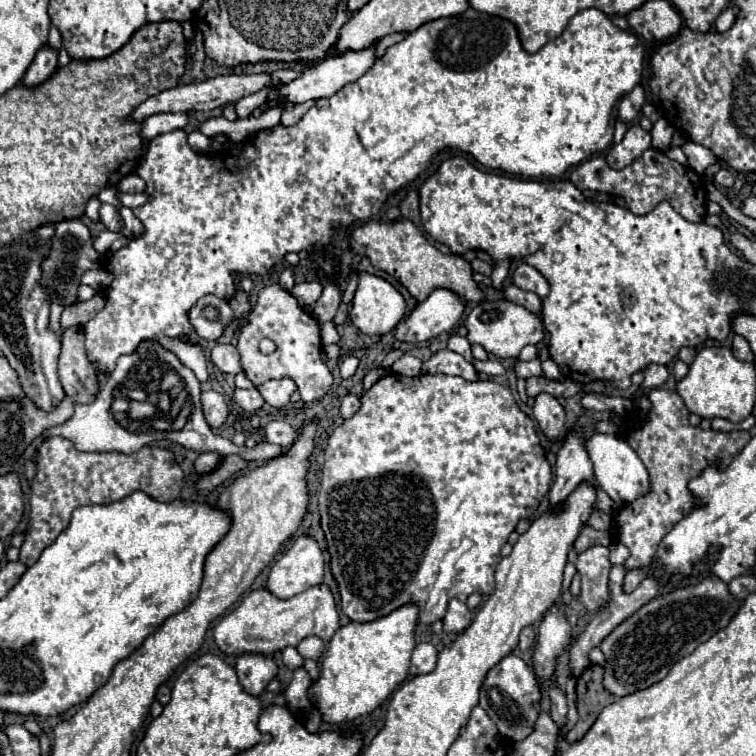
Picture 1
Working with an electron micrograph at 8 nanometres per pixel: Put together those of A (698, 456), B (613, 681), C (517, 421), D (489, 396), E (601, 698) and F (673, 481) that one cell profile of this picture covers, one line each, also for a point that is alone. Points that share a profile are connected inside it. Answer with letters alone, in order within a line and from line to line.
A F
B
C D
E

